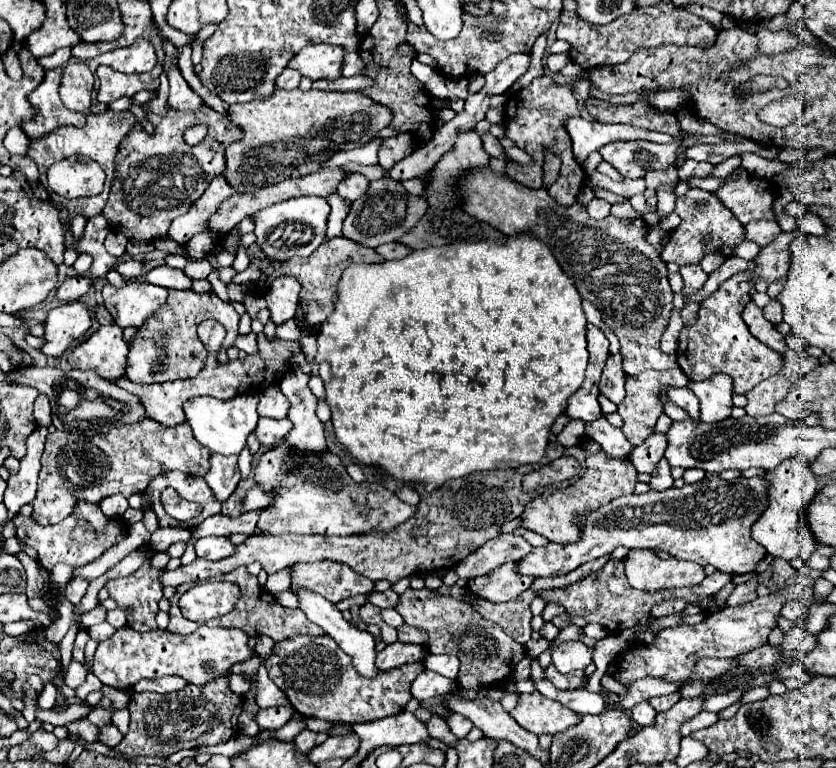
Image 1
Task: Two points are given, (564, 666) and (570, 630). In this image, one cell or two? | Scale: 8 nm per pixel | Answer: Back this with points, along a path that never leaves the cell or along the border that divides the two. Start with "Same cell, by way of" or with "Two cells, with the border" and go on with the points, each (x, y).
Two cells, with the border (555, 648), (557, 648), (559, 644), (563, 644), (563, 642), (579, 641), (583, 642), (586, 646), (588, 646), (588, 648), (592, 649)

